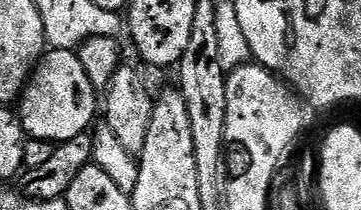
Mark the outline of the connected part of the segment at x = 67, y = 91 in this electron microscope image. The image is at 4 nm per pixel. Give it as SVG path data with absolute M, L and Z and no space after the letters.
M51 48L31 73L18 101L17 115L30 139L50 140L58 146L84 135L96 123L95 99L96 90L85 78L78 55L69 48Z

